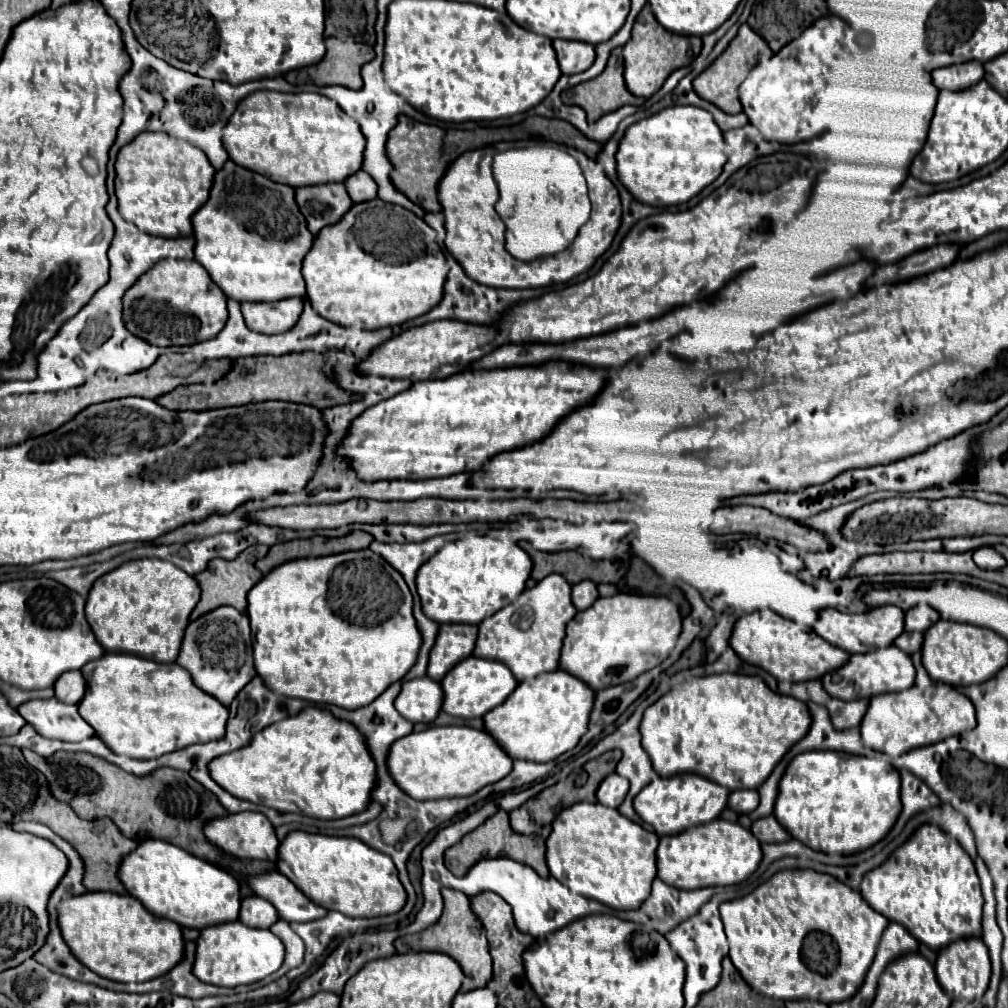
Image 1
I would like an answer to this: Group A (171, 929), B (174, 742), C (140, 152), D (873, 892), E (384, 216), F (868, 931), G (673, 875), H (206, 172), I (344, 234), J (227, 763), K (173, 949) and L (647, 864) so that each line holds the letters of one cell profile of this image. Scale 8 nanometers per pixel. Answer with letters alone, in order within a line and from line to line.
A K
B
C H
D
E I
F
G
J
L

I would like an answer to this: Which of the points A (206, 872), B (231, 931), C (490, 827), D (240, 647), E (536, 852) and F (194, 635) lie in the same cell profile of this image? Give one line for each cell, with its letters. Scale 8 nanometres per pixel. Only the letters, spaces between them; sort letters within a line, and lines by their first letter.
A
B
C E
D F

